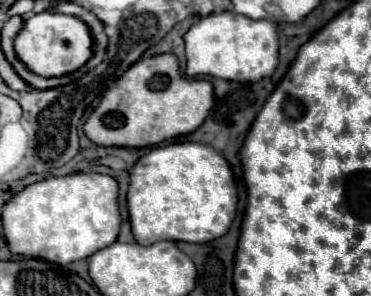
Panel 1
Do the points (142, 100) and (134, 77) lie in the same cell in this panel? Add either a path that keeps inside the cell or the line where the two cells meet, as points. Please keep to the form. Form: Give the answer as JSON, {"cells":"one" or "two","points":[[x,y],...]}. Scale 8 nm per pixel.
{"cells":"one","points":[[135,89]]}

